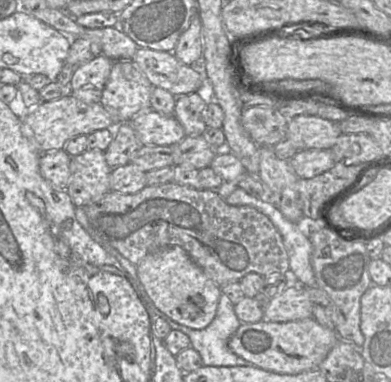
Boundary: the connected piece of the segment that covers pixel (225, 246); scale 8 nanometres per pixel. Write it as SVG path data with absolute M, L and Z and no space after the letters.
M167 182L162 185L145 186L134 194L109 191L97 201L82 208L85 209L95 233L134 265L156 250L180 246L219 287L240 282L248 273L261 276L290 274L288 255L282 237L269 218L253 207L227 204L215 190L194 189Z

